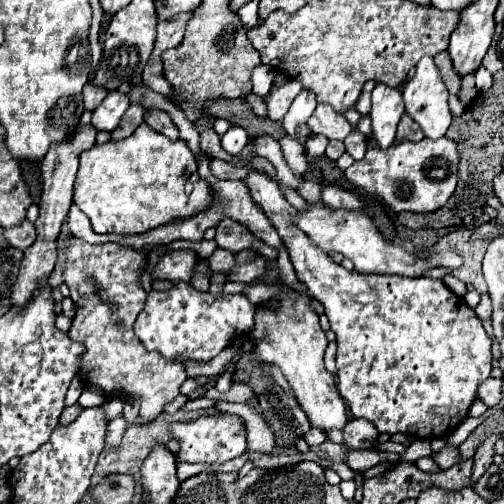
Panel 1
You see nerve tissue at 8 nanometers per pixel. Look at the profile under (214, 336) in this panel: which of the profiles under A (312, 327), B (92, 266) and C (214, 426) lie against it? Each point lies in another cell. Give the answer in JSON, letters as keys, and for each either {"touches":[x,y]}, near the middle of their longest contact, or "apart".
{"A":{"touches":[254,321]},"B":{"touches":[143,344]},"C":"apart"}

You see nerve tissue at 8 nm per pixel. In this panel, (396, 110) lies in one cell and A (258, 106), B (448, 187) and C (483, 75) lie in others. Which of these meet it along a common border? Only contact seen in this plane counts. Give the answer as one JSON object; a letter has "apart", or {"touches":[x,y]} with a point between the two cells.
{"A":"apart","B":{"touches":[379,146]},"C":"apart"}

